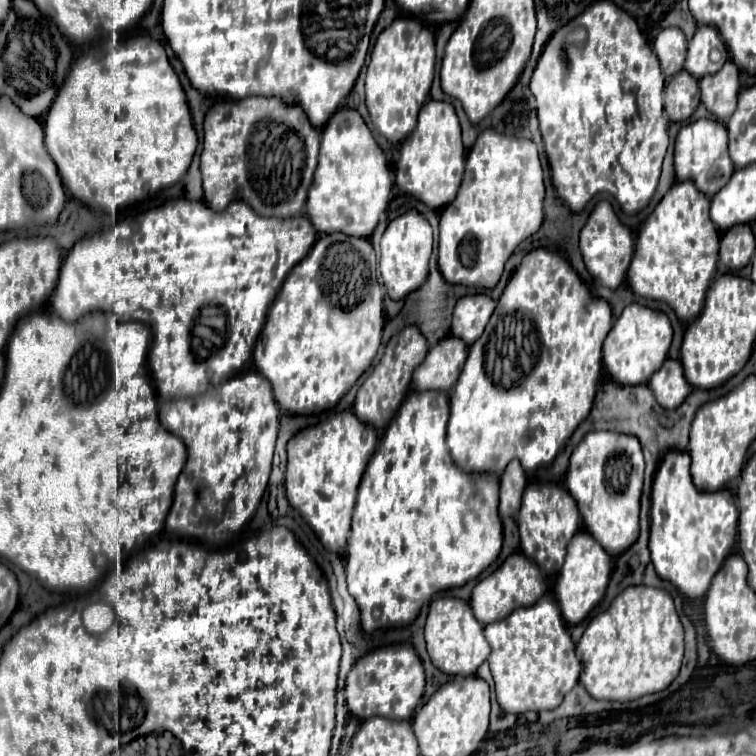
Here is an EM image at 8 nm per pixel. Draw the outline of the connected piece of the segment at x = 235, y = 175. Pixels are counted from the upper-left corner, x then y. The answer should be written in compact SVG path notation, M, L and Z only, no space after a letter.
M246 97L242 101L220 101L204 119L204 149L200 171L204 181L204 201L214 211L226 209L230 201L246 201L262 217L294 217L304 211L306 193L318 165L320 133L310 125L300 105L286 107L278 97Z

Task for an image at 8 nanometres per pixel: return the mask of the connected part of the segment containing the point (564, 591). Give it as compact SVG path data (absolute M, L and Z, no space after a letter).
M578 531L566 551L566 561L562 567L562 573L556 583L556 601L562 611L562 619L568 625L578 625L588 617L588 613L600 603L604 597L608 579L612 573L612 557L594 541L594 537L588 531Z

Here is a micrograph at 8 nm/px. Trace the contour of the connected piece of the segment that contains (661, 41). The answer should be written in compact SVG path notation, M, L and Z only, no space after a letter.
M666 27L654 39L654 53L660 61L662 73L666 77L674 77L674 73L682 71L686 59L686 37L680 29Z

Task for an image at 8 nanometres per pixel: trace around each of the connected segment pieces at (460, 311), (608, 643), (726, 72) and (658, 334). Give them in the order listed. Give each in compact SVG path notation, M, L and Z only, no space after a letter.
M466 295L458 299L452 317L452 335L472 345L482 333L496 303L486 295Z
M636 585L624 589L612 605L598 613L586 627L582 639L576 645L582 659L580 683L586 687L590 697L608 701L634 701L650 693L664 691L676 677L684 655L684 629L674 609L674 599L666 589Z
M726 61L726 65L718 73L700 79L702 103L718 119L728 119L730 113L734 113L738 91L740 91L740 73L732 61Z
M628 305L622 315L616 319L612 331L608 333L604 347L602 347L602 361L606 371L610 373L610 377L618 383L618 385L646 385L654 373L654 369L658 369L658 365L662 365L662 361L666 361L668 357L668 347L672 343L672 325L670 319L664 313L656 313L648 307L642 305Z

